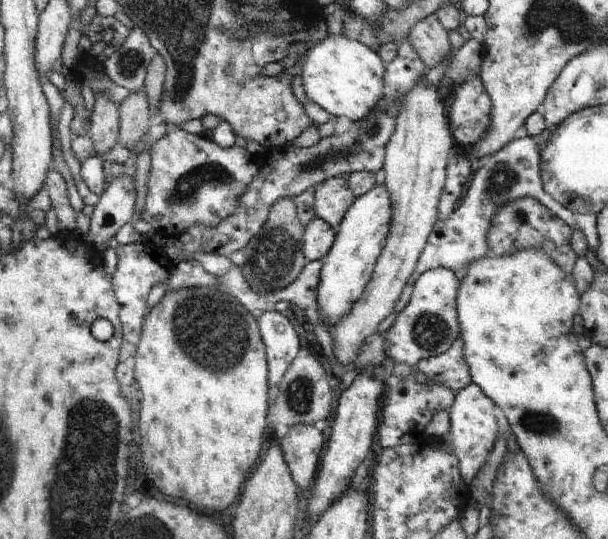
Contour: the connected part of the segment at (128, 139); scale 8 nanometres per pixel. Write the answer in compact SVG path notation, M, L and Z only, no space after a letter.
M145 88L138 92L129 92L124 102L119 105L120 126L118 144L124 147L135 147L147 133L150 118Z

